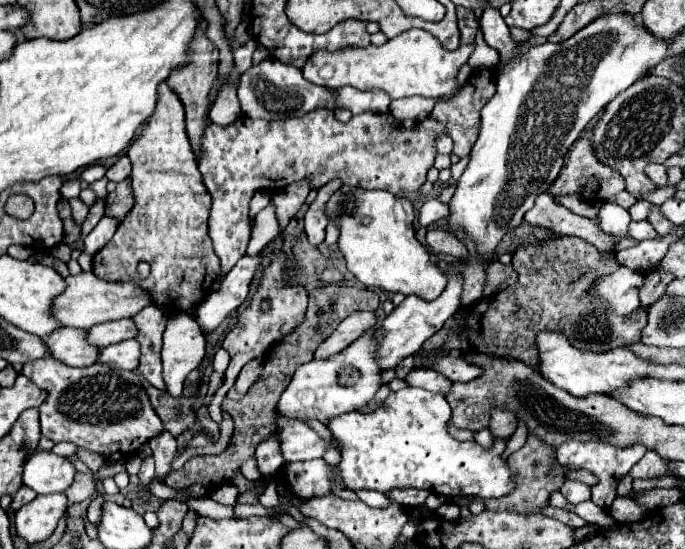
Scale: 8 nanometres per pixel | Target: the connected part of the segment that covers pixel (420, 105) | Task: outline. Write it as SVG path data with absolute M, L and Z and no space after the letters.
M411 97L411 99L401 99L401 101L393 101L389 111L397 117L397 119L425 119L431 111L433 111L431 99L419 99L419 97Z

